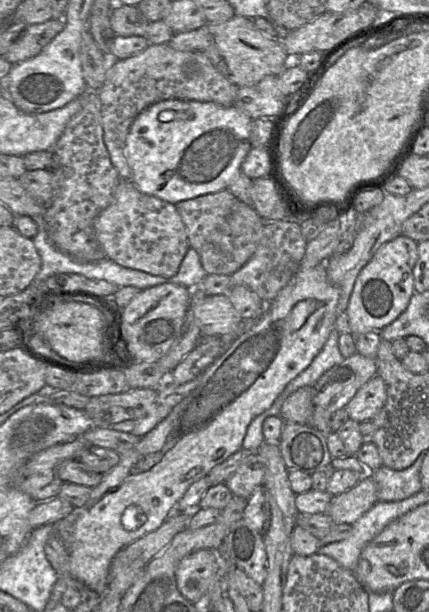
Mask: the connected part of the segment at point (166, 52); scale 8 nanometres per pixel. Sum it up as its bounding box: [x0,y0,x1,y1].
[98,43,238,180]

